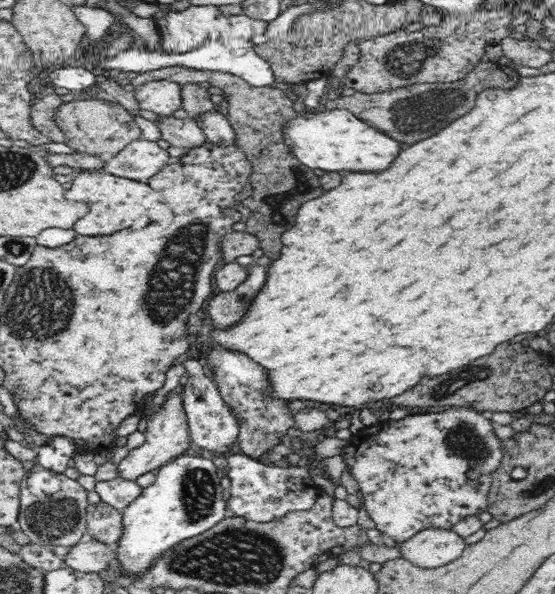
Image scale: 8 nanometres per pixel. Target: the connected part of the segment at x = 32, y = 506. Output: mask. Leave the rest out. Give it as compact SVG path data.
M37 458L35 467L27 472L28 478L21 484L20 528L29 536L32 543L45 546L62 546L68 549L87 537L86 510L88 491L77 480L64 474L55 474L41 466Z

